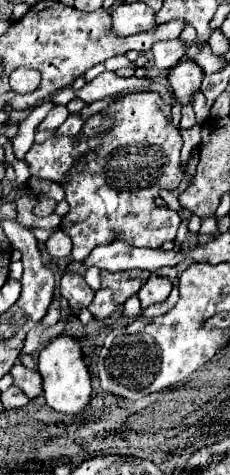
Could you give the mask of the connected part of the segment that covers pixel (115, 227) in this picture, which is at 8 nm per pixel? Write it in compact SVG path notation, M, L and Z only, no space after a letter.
M130 93L106 109L106 117L114 119L112 129L100 137L88 139L92 149L90 155L84 155L84 159L80 159L80 163L70 171L68 181L62 185L70 211L62 217L60 229L74 241L72 259L84 261L94 247L112 243L116 239L126 241L134 247L150 249L158 249L164 241L174 241L180 225L180 215L176 211L170 211L168 207L158 209L154 205L154 197L158 197L158 191L176 189L184 175L180 169L182 135L180 129L172 123L170 109L172 107L158 93Z

